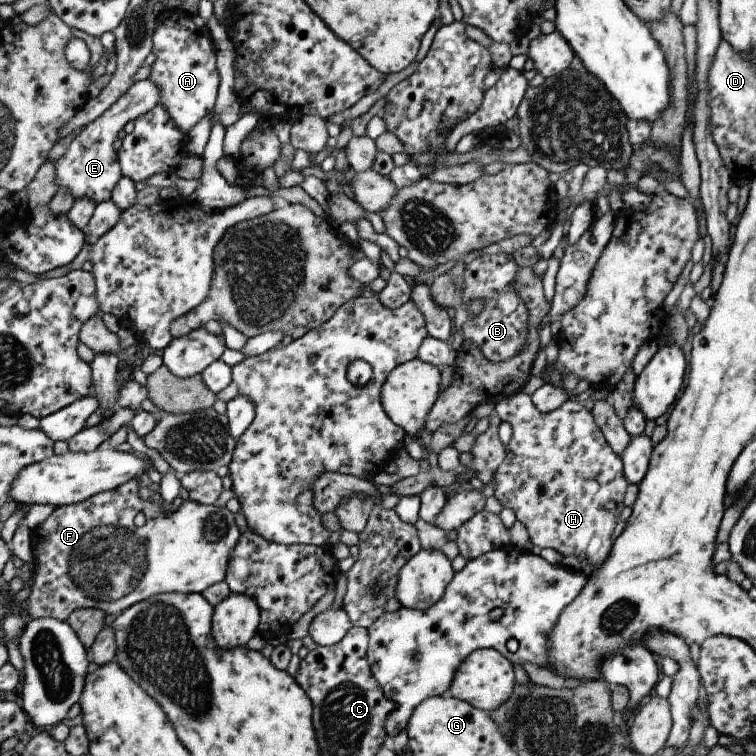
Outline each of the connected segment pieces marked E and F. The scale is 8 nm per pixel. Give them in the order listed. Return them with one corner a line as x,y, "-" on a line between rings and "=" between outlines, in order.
150,79
134,83
110,108
88,123
81,134
72,140
64,156
55,162
59,188
70,191
75,200
88,197
98,204
110,199
112,189
123,176
118,153
112,148
112,144
128,122
158,105
159,92
159,88
=
137,479
129,480
124,484
121,484
118,488
101,492
83,500
82,502
59,506
54,509
52,514
46,518
42,523
31,529
32,542
33,542
33,555
35,556
34,563
28,567
27,572
30,578
30,596
25,602
23,602
24,609
27,609
28,614
33,619
39,619
42,617
52,617
59,621
67,621
69,614
72,614
76,609
100,609
104,611
109,619
114,618
121,612
124,612
129,606
146,600
151,596
158,595
160,593
201,593
205,588
208,588
214,583
224,581
227,575
228,561
231,558
232,549
236,546
241,532
234,521
234,513
226,509
226,507
216,507
214,505
205,505
193,500
190,500
186,496
182,496
179,502
173,509
163,509
161,514
158,514
154,519
154,516
148,512
146,516
146,522
141,527
134,525
134,517
136,514
144,510
146,514
146,501
140,497
138,490
141,484
138,484

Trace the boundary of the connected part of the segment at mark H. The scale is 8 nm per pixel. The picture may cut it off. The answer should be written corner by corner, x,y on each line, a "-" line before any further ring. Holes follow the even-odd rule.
518,393
517,395
512,395
509,399
500,401
496,404
494,412
501,418
502,421
510,422
512,426
512,438
510,442
505,446
506,447
506,458
504,462
496,469
494,476
490,483
494,484
494,496
500,500
502,508
510,508
514,511
517,520
520,520
522,524
526,527
528,534
530,536
531,542
540,546
540,548
554,548
560,552
564,557
566,555
572,555
582,560
585,560
587,563
590,563
595,570
598,567
603,565
604,560
608,558
608,555
611,554
611,548
613,545
612,533
614,532
614,527
620,516
620,512
625,507
624,497
627,486
629,482
626,480
626,477
623,473
623,462
622,459
615,453
615,450
608,444
608,441
605,439
604,434
599,429
599,426
594,420
591,410
587,410
584,403
572,402
568,399
560,408
557,408
555,411
549,413
541,413
534,405
530,395
525,393
-
584,480
596,480
600,484
600,489
597,493
591,494
586,493
582,484

